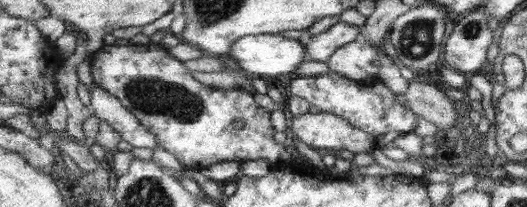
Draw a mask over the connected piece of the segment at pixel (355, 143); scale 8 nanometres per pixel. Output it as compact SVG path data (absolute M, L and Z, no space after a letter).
M321 112L293 117L291 132L310 148L347 150L358 158L363 152L373 152L378 148L370 134L352 127L342 117Z

